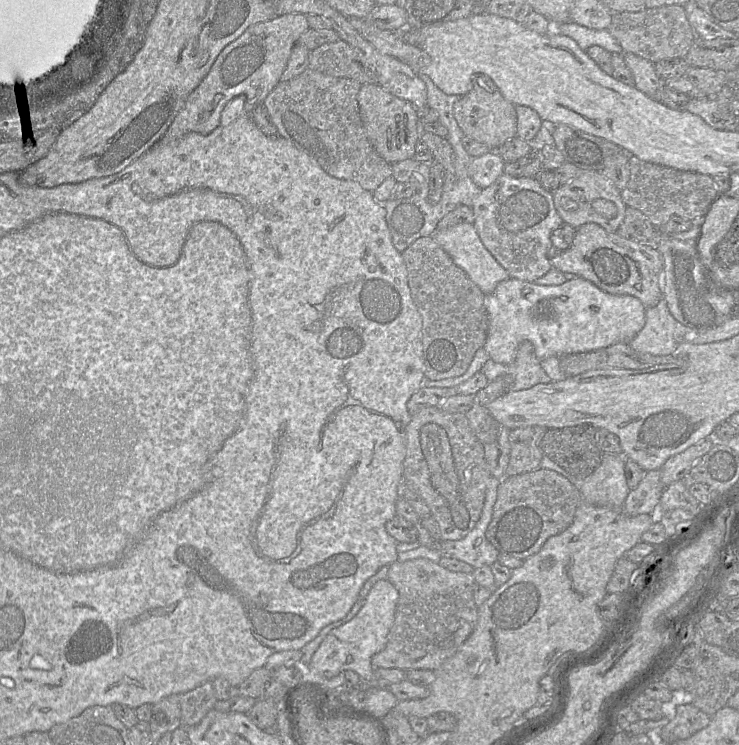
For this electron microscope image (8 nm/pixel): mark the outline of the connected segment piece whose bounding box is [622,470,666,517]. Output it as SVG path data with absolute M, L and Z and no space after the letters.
M660 470L647 471L639 485L629 492L622 507L623 513L629 517L650 514L659 504L665 488Z

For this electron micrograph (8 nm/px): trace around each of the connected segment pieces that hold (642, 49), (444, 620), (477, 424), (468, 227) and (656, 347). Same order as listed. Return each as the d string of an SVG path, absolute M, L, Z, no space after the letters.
M682 5L645 8L638 12L613 13L608 30L620 44L624 53L640 56L652 63L684 58L697 38Z
M425 558L395 561L388 566L387 580L399 593L394 624L385 648L371 659L374 668L436 670L452 657L473 631L478 620L478 607L473 599L477 583L472 574L453 572Z
M496 378L494 381L489 382L485 388L478 391L477 397L474 397L472 407L465 413L473 432L483 446L485 459L492 476L500 481L506 477L505 471L510 455L509 434L513 429L508 429L497 422L490 414L488 406L493 400L507 391L513 391L507 390L507 381L503 378Z
M460 223L430 235L484 294L510 278L483 245L473 223Z
M663 298L645 312L644 328L628 343L635 351L654 356L672 355L680 343L692 342L695 338L697 331L678 322Z

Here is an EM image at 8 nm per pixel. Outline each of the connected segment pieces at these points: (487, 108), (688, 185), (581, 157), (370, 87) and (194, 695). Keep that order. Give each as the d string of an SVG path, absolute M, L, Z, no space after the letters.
M474 83L474 88L455 102L453 114L465 136L496 151L506 141L517 137L517 114L515 105L502 96L498 87L493 87L491 90L493 93Z
M632 155L628 167L630 177L627 186L621 191L621 199L627 207L642 212L655 228L663 226L671 217L701 220L720 195L709 175L652 164Z
M565 124L550 126L554 145L562 153L565 162L576 166L579 171L601 172L609 159L623 151L618 145Z
M363 84L357 101L366 136L374 150L390 164L413 159L416 145L424 132L416 107L386 91L379 84Z
M212 681L180 694L181 727L192 727L213 709L217 699Z

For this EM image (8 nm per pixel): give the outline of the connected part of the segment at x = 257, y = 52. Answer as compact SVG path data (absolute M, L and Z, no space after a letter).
M285 14L276 16L270 21L261 22L247 28L240 37L228 44L220 52L207 75L189 95L183 108L158 143L172 142L191 132L202 135L210 134L220 125L221 112L226 104L233 98L240 97L244 99L245 114L250 114L257 105L262 105L267 95L280 82L281 75L299 37L308 29L309 24L304 14Z

